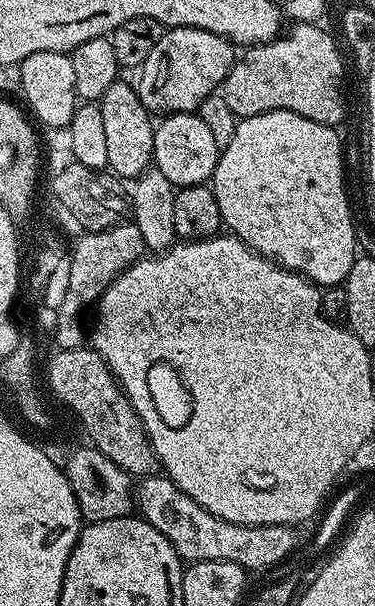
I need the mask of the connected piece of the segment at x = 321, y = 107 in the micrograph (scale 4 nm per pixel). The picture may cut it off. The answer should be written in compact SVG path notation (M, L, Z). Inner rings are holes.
M313 22L293 23L281 36L271 42L259 42L257 46L249 47L243 53L246 55L235 61L222 81L220 93L238 120L273 110L287 110L325 126L341 127L342 117L346 114L346 98L342 95L342 77L346 70L342 67L342 54L333 36L320 27Z

